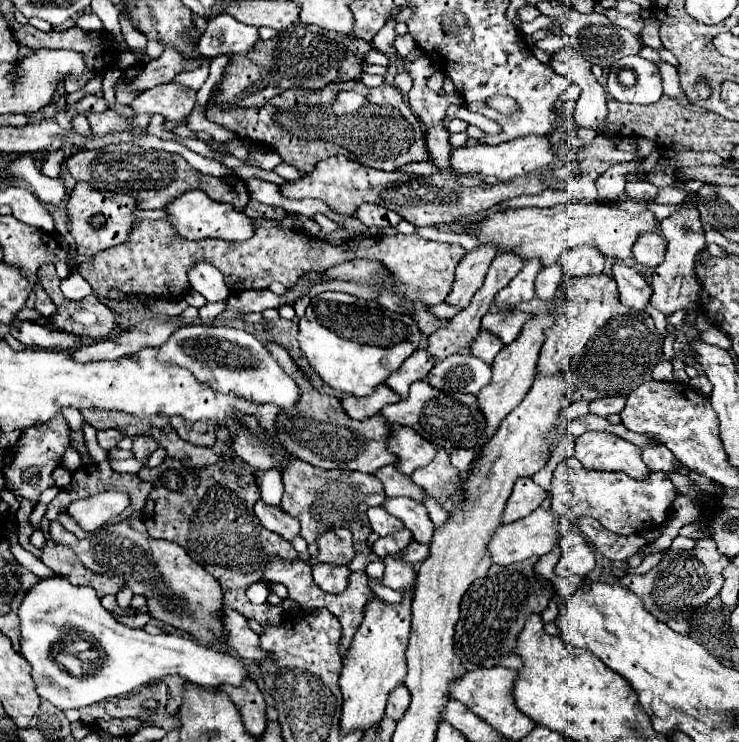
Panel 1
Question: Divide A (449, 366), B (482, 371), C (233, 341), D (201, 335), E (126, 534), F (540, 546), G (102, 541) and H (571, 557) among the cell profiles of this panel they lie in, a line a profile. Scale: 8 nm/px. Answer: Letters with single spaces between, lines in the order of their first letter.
A B
C D
E G
F
H

